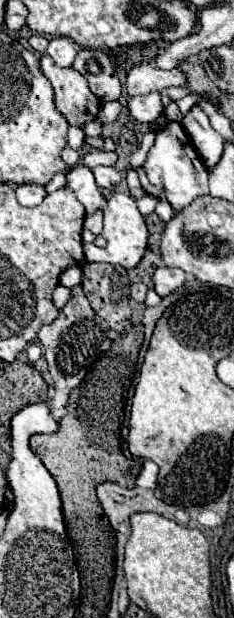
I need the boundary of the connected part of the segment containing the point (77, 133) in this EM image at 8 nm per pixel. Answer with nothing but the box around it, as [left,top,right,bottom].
[67,127,85,151]

